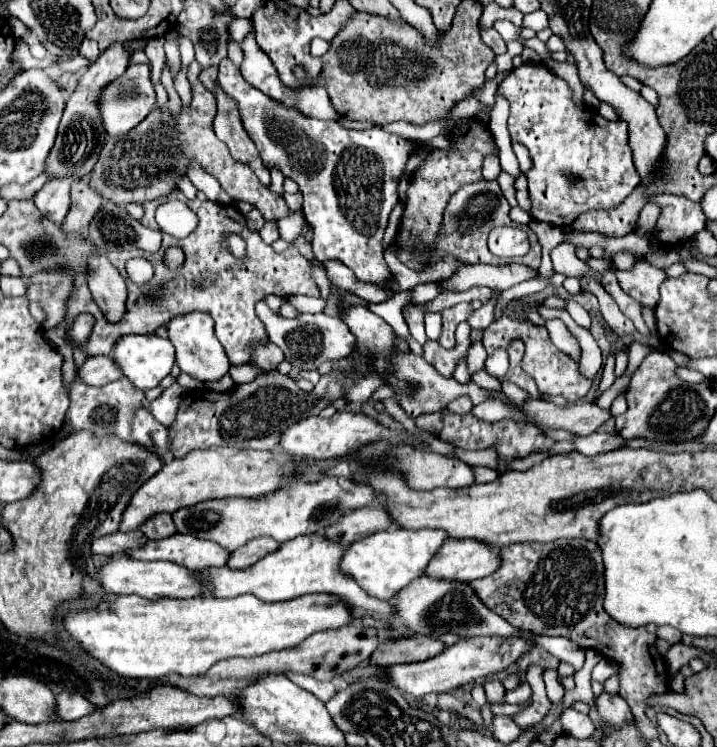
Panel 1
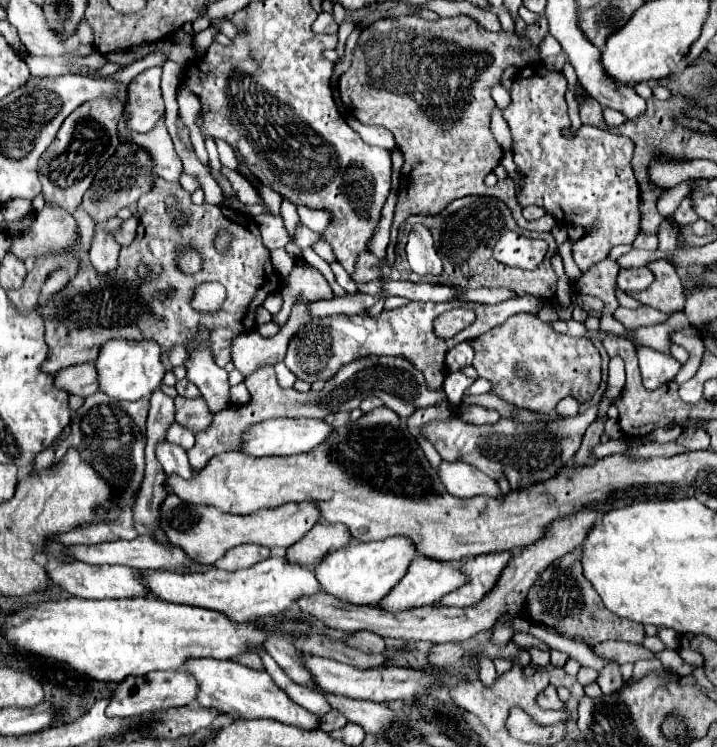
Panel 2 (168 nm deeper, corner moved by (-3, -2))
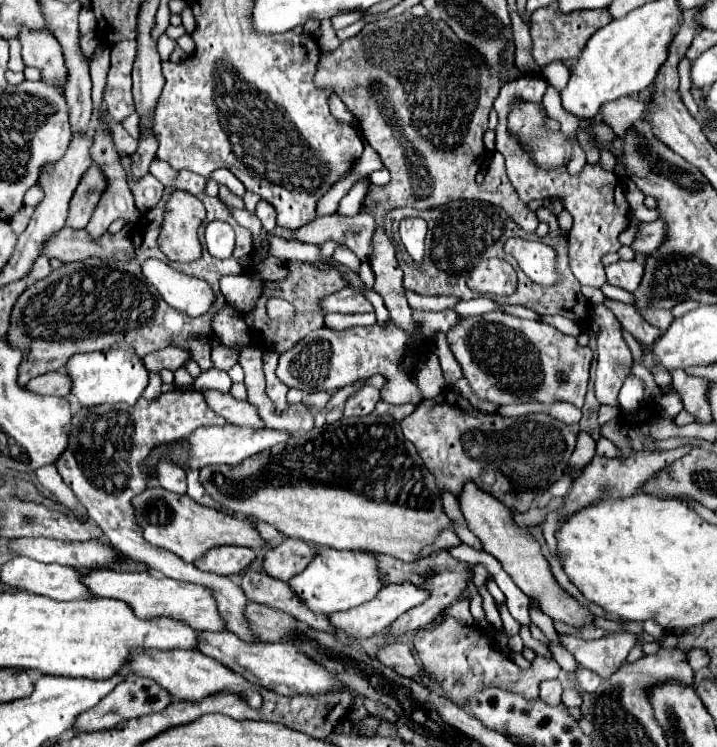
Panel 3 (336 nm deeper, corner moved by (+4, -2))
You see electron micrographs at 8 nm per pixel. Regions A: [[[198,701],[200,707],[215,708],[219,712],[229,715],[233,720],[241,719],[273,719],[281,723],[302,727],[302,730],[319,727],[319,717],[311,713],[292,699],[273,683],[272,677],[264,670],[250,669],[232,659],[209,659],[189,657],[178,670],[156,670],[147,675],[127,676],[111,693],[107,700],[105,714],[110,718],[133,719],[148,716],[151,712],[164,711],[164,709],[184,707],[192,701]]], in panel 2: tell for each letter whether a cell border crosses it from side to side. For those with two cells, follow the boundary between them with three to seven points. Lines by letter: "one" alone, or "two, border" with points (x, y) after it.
A: two, border (182, 669), (197, 684), (196, 698)

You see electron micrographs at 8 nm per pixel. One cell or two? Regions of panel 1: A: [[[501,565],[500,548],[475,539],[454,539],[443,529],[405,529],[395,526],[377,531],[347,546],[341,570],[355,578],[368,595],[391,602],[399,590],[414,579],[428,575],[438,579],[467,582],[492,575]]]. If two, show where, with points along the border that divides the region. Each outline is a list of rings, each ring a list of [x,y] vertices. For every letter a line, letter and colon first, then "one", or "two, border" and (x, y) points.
A: two, border (448, 537), (430, 559), (424, 574)

